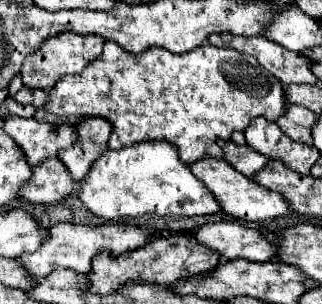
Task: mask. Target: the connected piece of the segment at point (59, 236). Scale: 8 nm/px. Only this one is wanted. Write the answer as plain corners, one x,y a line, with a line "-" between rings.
56,224
48,228
48,238
40,244
36,252
26,252
20,256
22,268
30,272
34,278
44,278
56,268
70,268
78,274
86,274
90,270
90,262
98,252
110,252
110,254
122,254
128,250
136,250
144,246
146,236
150,232
140,226
132,224
102,224
102,226
82,226
82,224

